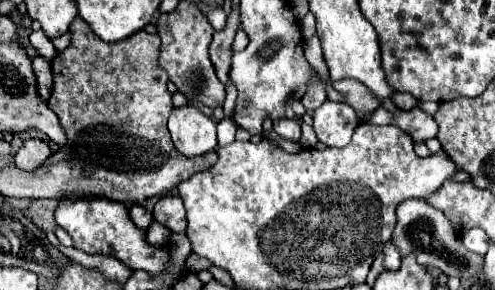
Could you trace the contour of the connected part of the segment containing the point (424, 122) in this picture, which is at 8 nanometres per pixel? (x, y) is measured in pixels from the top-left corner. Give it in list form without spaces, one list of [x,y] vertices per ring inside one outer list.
[[[386,102],[384,108],[390,110],[390,112],[394,112],[394,116],[396,116],[394,124],[400,126],[402,130],[406,130],[414,138],[414,142],[428,140],[428,138],[434,138],[438,134],[436,120],[430,114],[426,114],[420,106],[414,106],[414,110],[402,112],[392,102]]]

